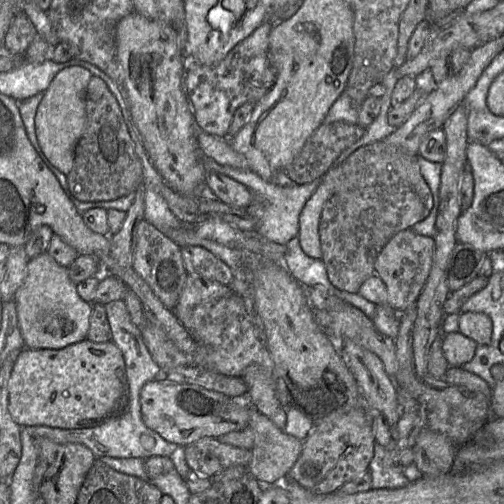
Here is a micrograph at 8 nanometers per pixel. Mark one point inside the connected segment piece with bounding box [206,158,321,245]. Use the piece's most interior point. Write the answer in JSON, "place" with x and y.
{"place":[276,209]}

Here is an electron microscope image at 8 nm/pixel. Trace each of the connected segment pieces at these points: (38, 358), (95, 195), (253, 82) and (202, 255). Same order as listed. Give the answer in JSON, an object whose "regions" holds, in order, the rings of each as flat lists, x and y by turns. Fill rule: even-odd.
{"regions":[[[87,338,62,349,21,350,7,389,9,413,20,427,48,426,80,429,99,426,123,413,129,398,125,361,120,349,112,341,96,343]],[[92,75,86,91,86,123,75,147,74,165,66,175,71,194,82,202,111,201,135,192,143,184,143,167,135,152,119,104,103,79]],[[269,20,262,22,215,66,188,62,184,83,192,104,194,120,200,131,210,135,228,137,228,129,237,108,246,102,255,104,272,89,277,71,268,58,268,37,273,26,274,23]],[[200,246,181,247,183,263,187,273,197,274,202,278,229,285,233,280,230,267]]]}

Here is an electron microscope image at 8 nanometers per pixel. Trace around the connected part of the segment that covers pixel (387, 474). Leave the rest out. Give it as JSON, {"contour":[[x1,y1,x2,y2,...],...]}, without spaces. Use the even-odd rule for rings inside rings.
{"contour":[[378,443,374,445,374,456,369,464,368,471,372,476,371,489,400,489,409,484,408,479,403,474,403,469,398,464,394,465,388,451]]}

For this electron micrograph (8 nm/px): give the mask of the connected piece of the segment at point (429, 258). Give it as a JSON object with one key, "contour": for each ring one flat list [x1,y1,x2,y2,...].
{"contour":[[407,229,396,234,375,259,375,274,387,288,387,307,403,312,415,304,432,270,435,252,435,238]]}

